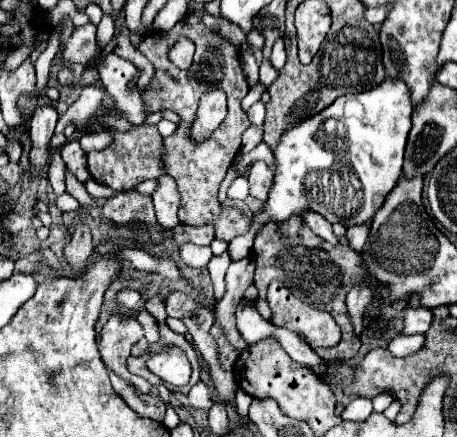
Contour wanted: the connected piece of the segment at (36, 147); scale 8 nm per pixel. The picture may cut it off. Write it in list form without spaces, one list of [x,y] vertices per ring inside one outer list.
[[[52,104],[38,106],[30,120],[30,138],[32,138],[30,164],[34,172],[44,170],[48,164],[48,142],[54,134],[56,122],[58,122],[58,112],[52,108]]]

